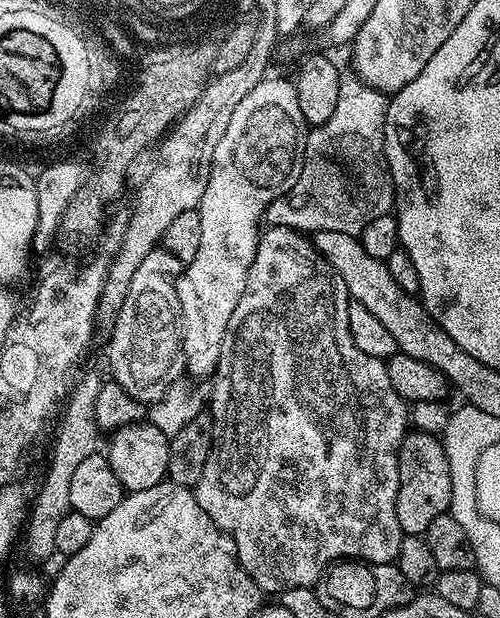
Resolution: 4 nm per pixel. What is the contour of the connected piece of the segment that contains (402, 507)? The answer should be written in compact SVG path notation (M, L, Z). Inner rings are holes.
M408 432L399 448L399 486L397 487L397 523L401 523L404 534L426 534L429 523L437 515L451 508L451 480L449 479L449 459L443 450L442 440L433 433Z

